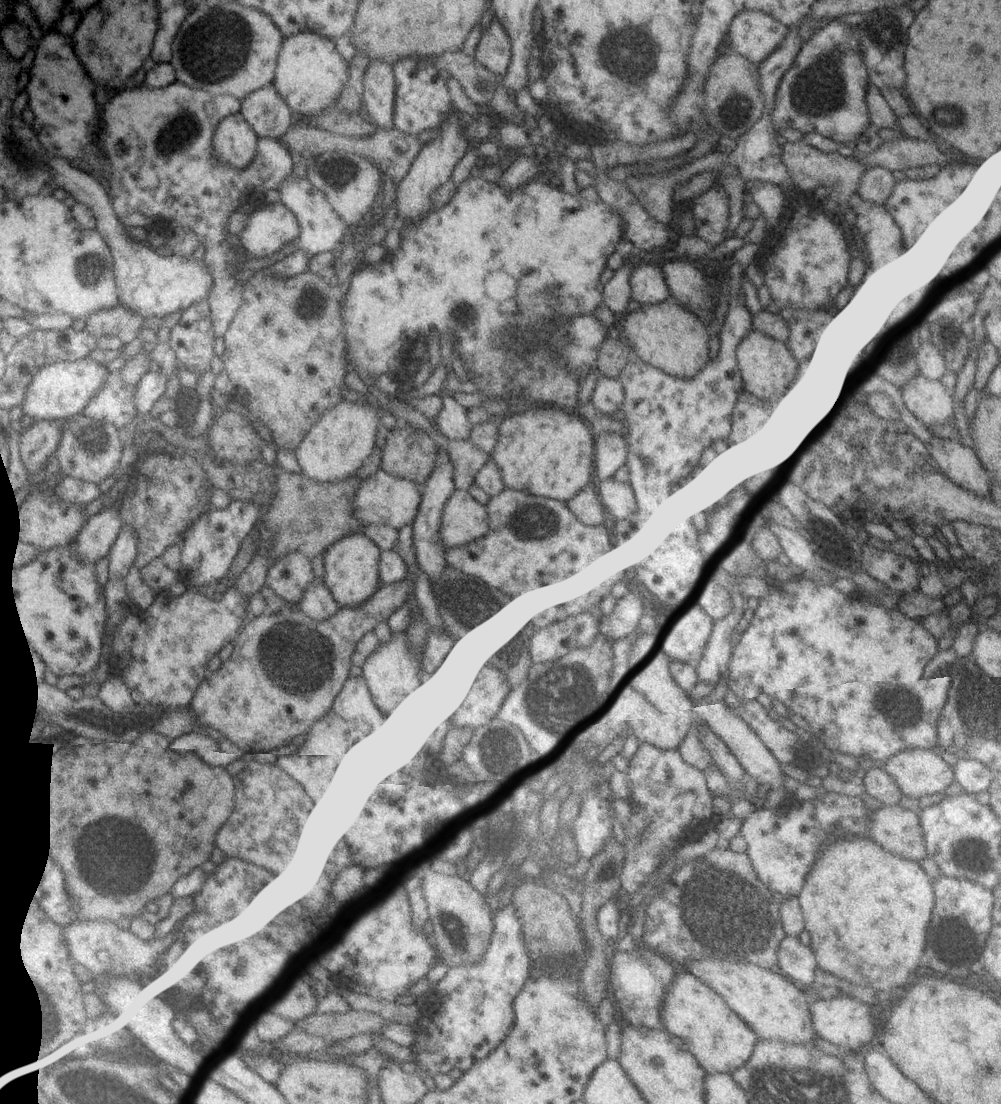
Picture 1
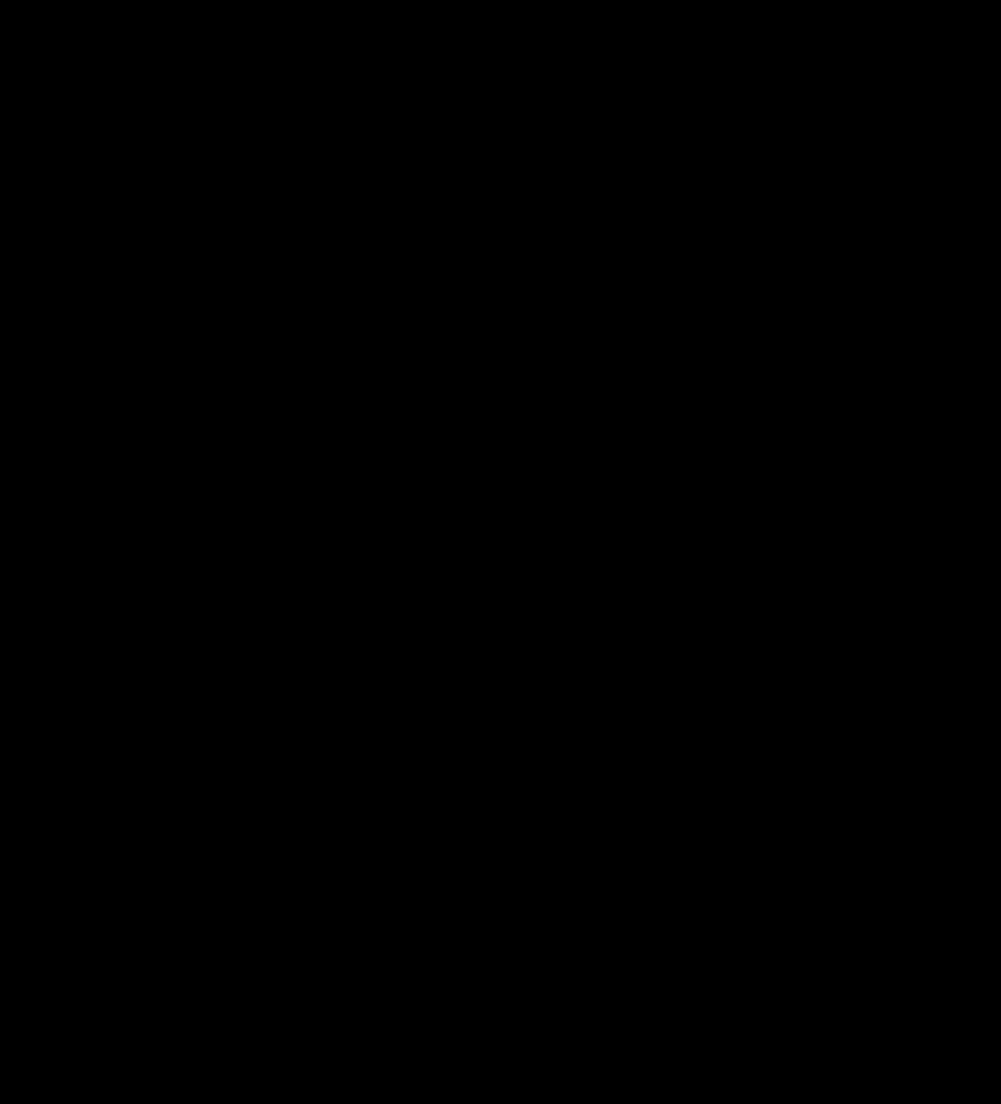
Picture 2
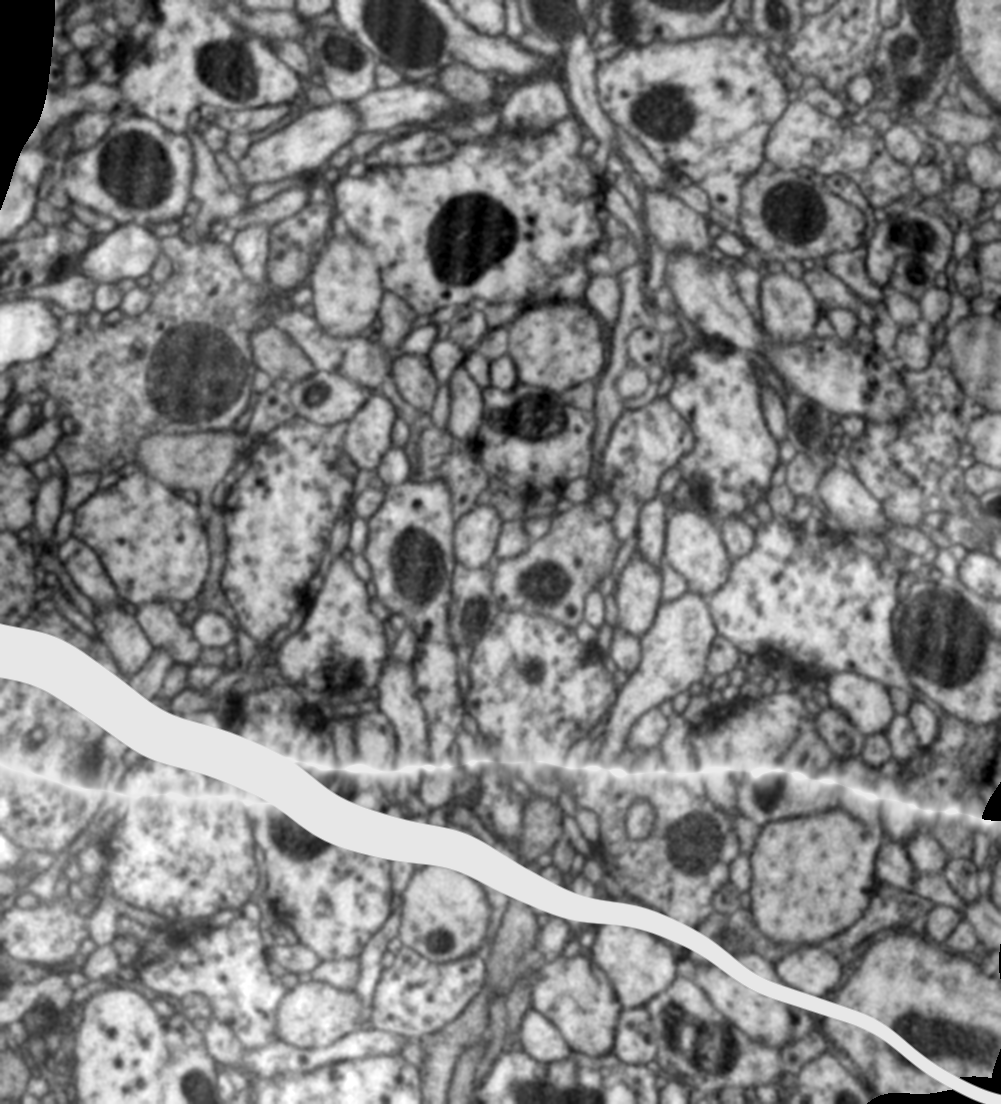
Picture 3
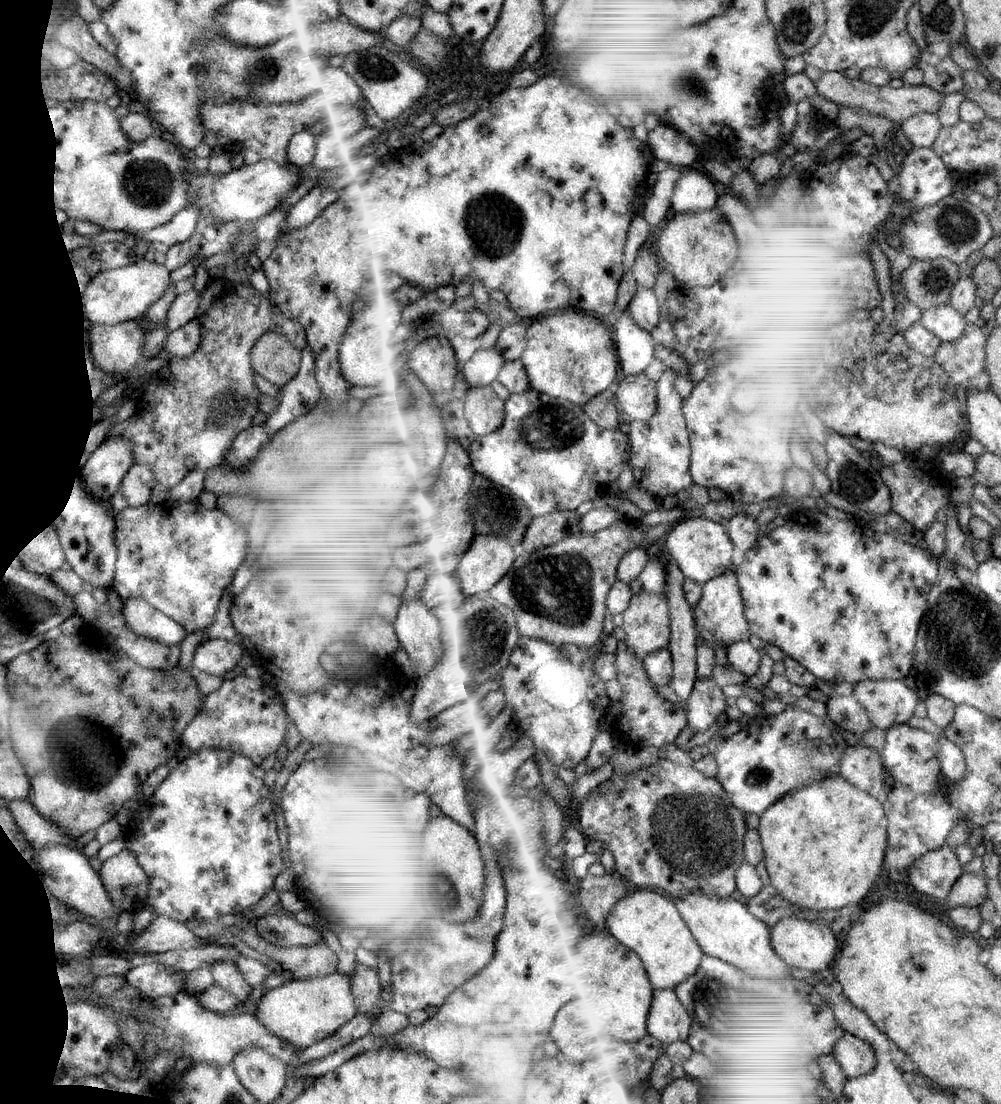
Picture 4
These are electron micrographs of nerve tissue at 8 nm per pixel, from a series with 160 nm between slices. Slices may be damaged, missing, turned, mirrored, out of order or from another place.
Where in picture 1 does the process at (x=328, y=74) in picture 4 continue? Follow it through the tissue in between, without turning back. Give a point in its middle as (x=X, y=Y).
(x=322, y=230)

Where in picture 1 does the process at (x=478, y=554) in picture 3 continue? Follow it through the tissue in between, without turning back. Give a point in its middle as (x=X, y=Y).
(x=488, y=691)

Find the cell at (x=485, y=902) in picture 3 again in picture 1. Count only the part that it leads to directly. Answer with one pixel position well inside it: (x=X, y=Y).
(x=462, y=925)

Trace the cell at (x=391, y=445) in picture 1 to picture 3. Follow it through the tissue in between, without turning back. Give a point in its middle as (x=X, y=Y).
(x=413, y=375)

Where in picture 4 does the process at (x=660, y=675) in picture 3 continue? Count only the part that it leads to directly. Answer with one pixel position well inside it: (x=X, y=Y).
(x=719, y=619)

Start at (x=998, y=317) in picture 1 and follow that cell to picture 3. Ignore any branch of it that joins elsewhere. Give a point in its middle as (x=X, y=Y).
(x=997, y=260)

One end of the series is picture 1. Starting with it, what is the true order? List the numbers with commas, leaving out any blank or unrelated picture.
1, 4, 3

